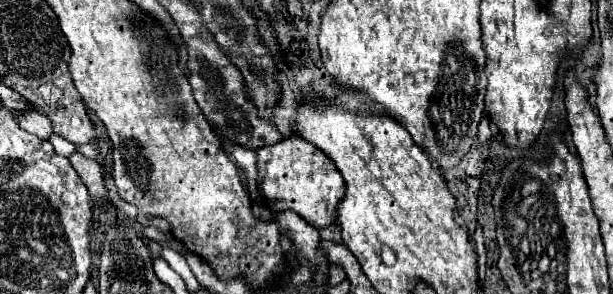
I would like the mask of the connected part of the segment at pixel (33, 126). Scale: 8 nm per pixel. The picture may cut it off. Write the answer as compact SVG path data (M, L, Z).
M21 110L21 112L17 114L17 118L19 118L19 122L21 122L21 124L19 124L21 128L25 128L27 132L31 132L31 134L35 134L35 136L39 136L39 138L49 138L49 134L53 132L49 118L45 118L43 114L39 114L39 112L35 112L35 110Z

